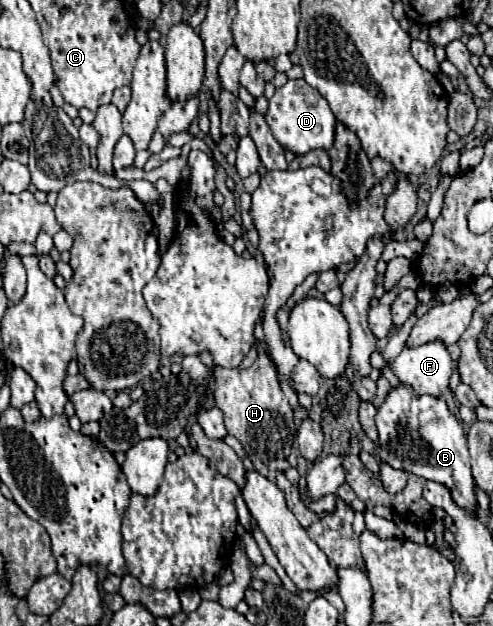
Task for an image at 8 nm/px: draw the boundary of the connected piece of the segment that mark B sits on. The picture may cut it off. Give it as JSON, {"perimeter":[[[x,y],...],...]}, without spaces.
{"perimeter":[[[399,384],[399,388],[389,392],[375,420],[379,430],[377,454],[383,462],[391,464],[393,468],[399,468],[447,486],[457,506],[465,508],[469,514],[477,514],[475,480],[469,464],[467,438],[465,438],[463,426],[449,412],[443,398],[433,398],[433,396],[417,398],[409,386]]]}

